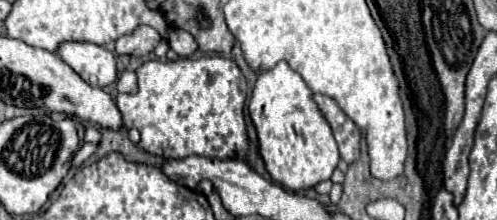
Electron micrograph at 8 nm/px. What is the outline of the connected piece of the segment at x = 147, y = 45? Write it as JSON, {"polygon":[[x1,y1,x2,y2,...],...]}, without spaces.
{"polygon":[[147,25,137,27,133,33,129,35,121,35,115,41,115,51,119,55,147,55,155,49,155,45,161,41,161,35]]}

